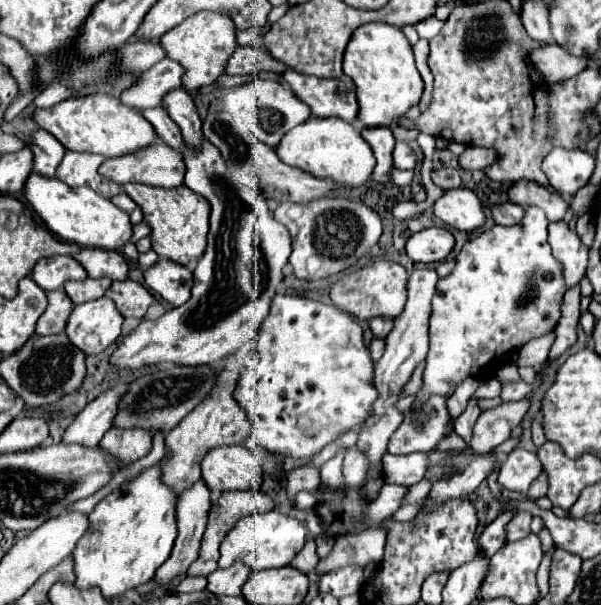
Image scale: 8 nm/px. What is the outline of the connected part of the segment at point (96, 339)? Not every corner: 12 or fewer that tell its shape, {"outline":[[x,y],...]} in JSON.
{"outline":[[108,297],[76,305],[70,343],[86,355],[120,335],[122,315]]}

